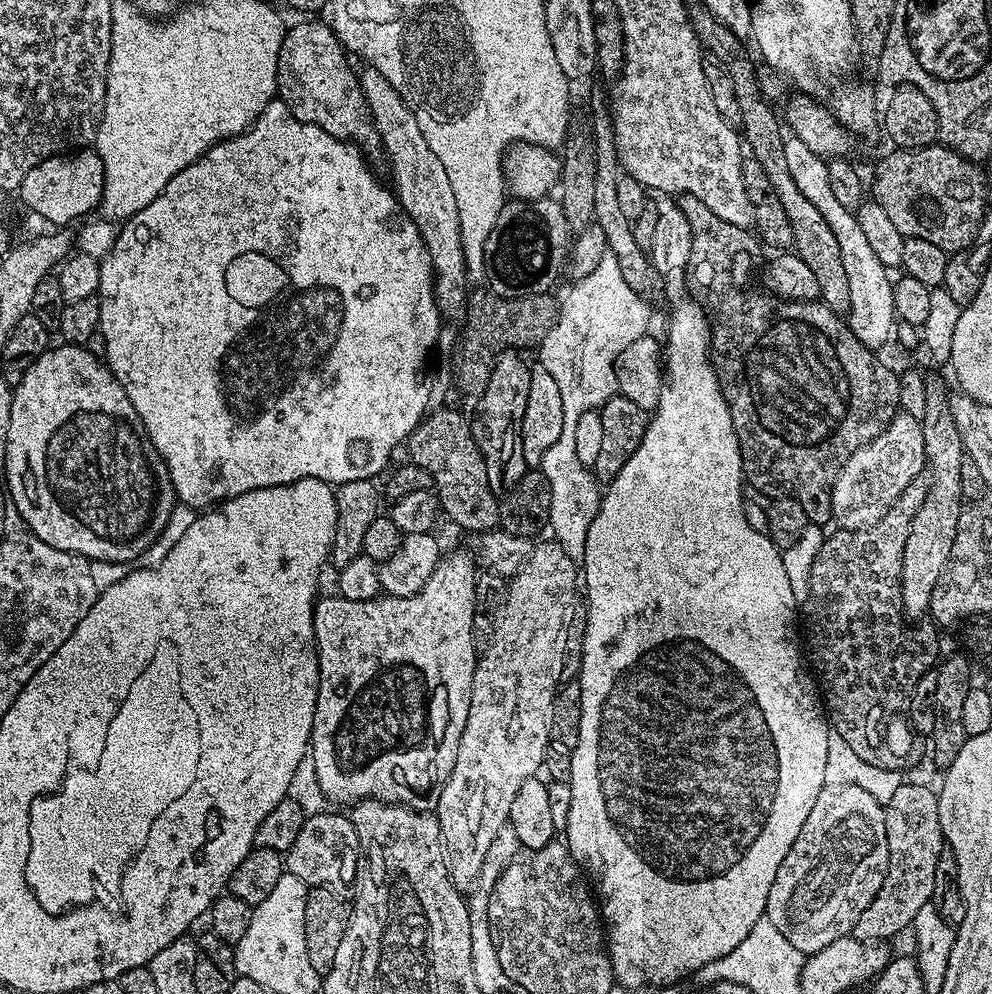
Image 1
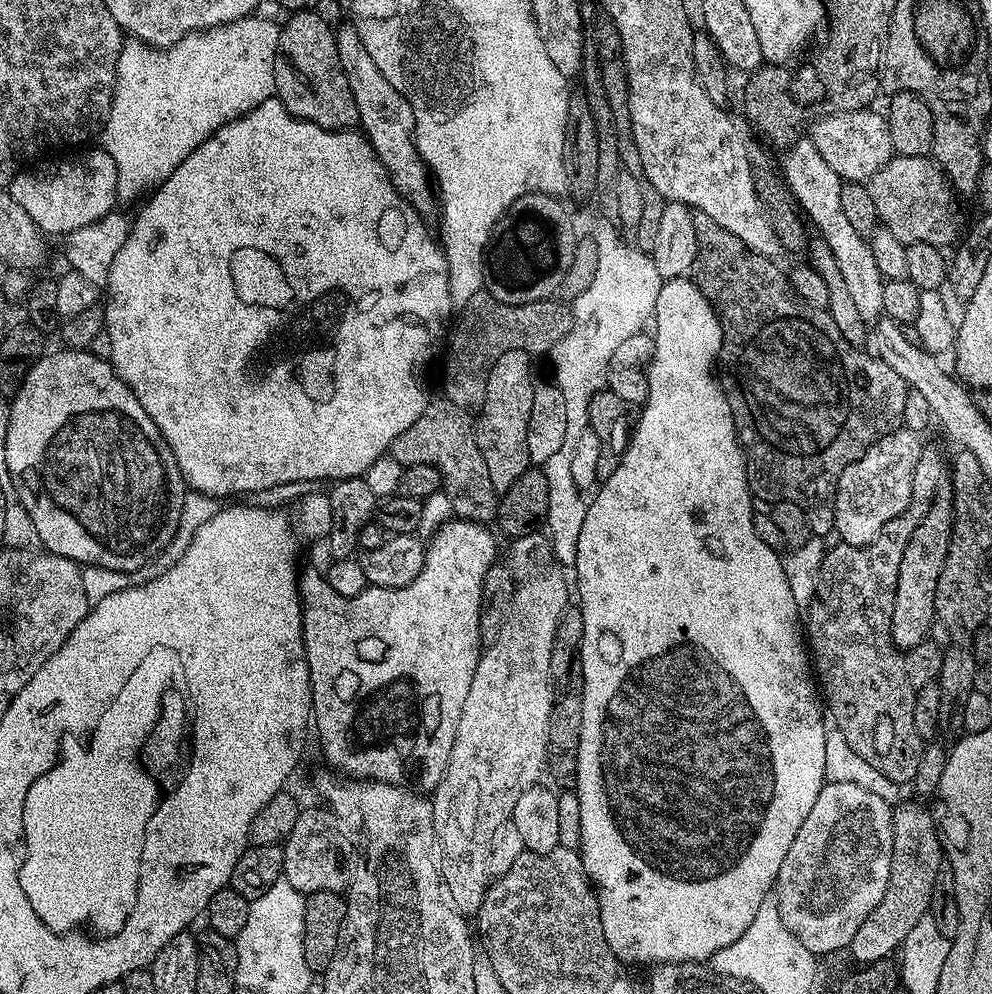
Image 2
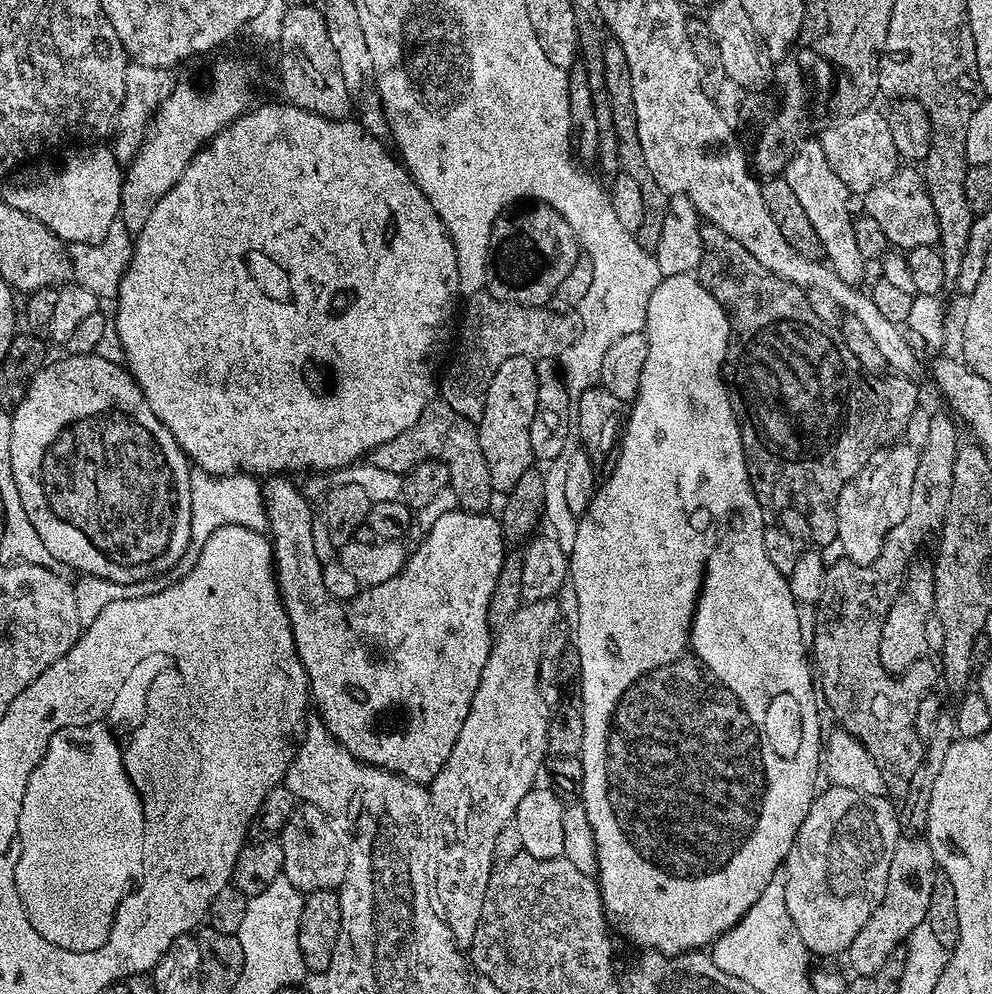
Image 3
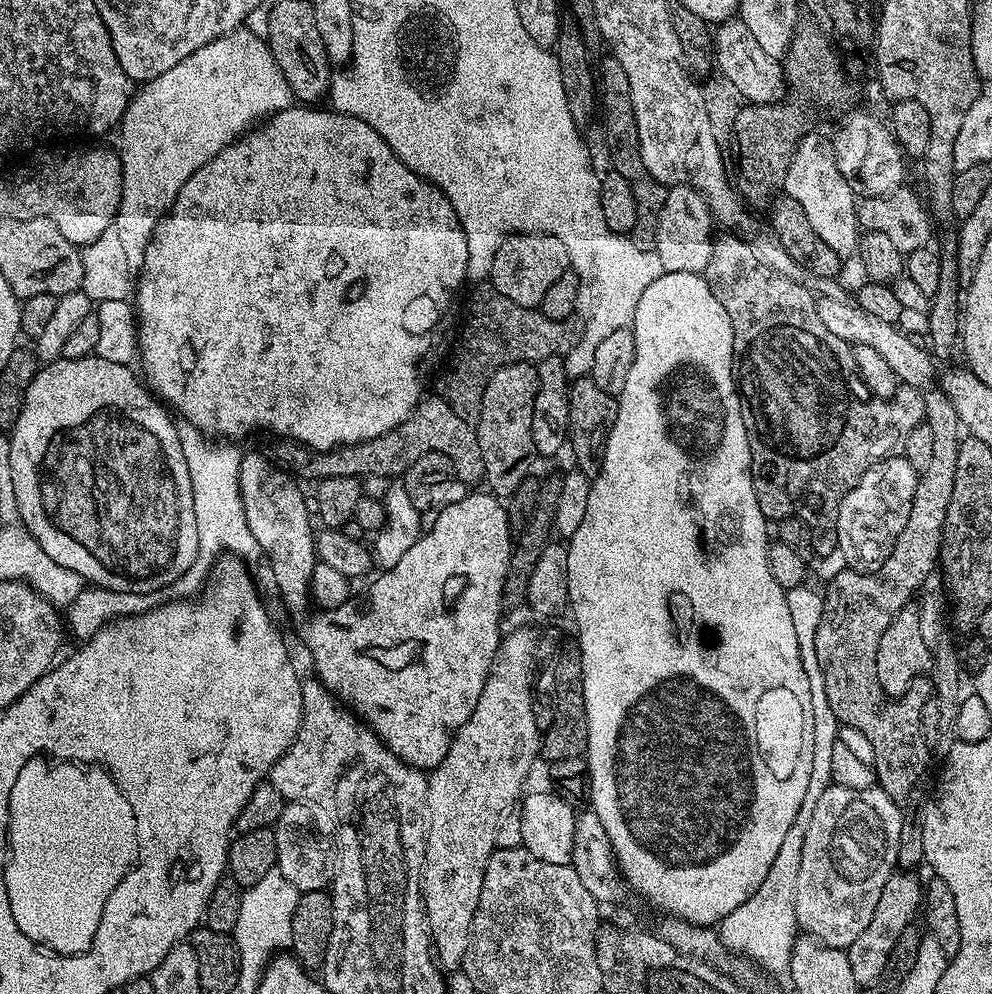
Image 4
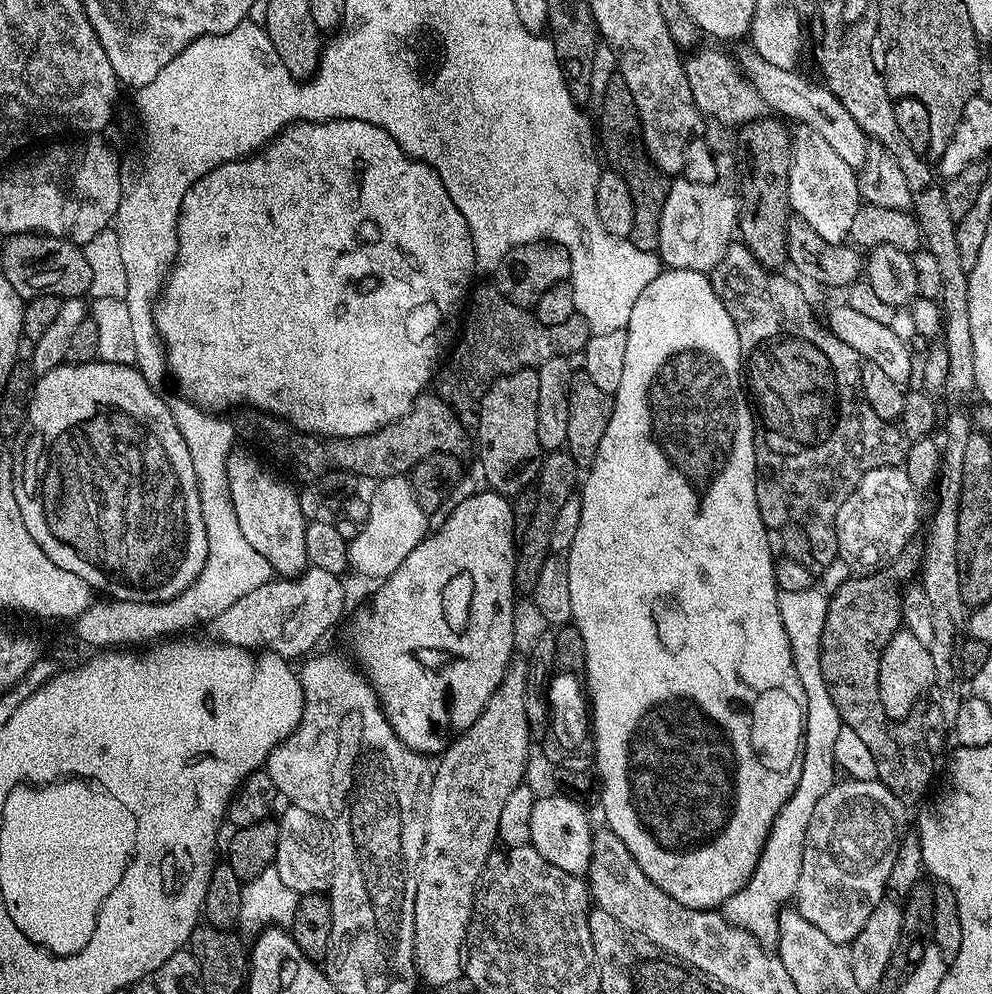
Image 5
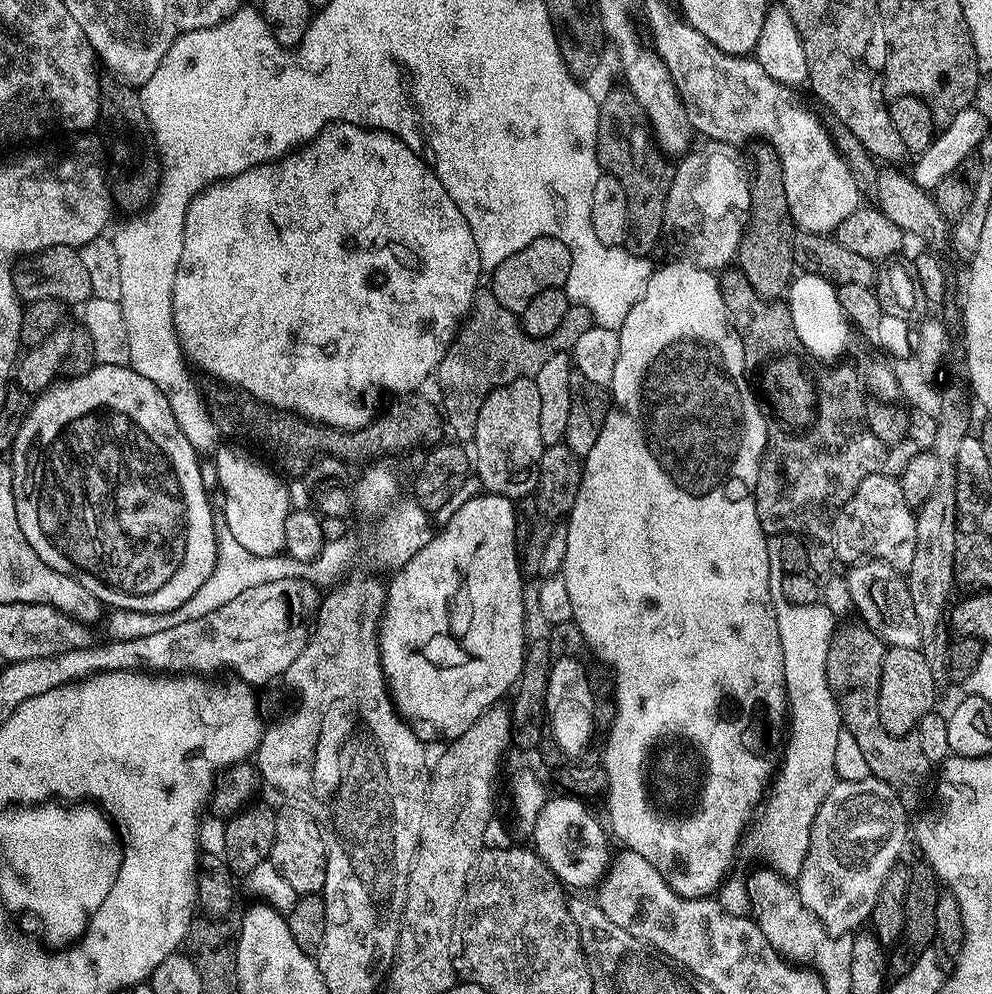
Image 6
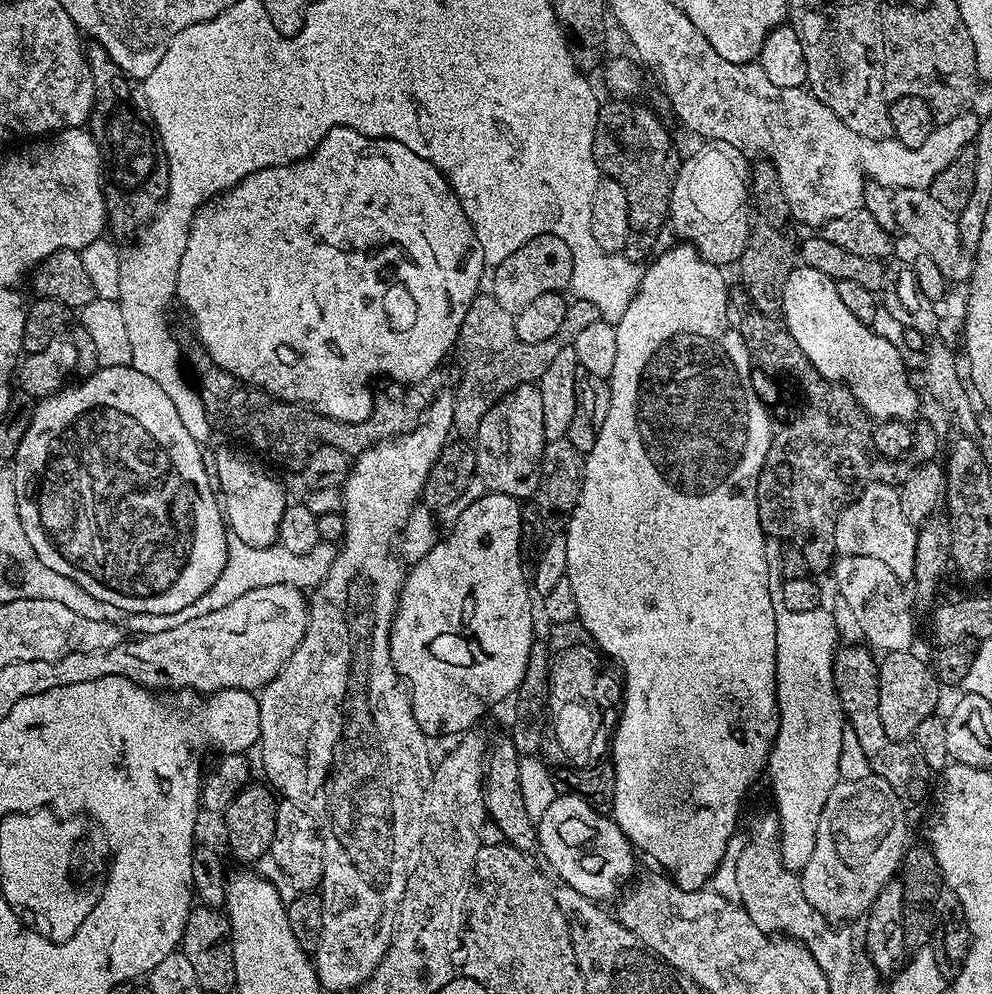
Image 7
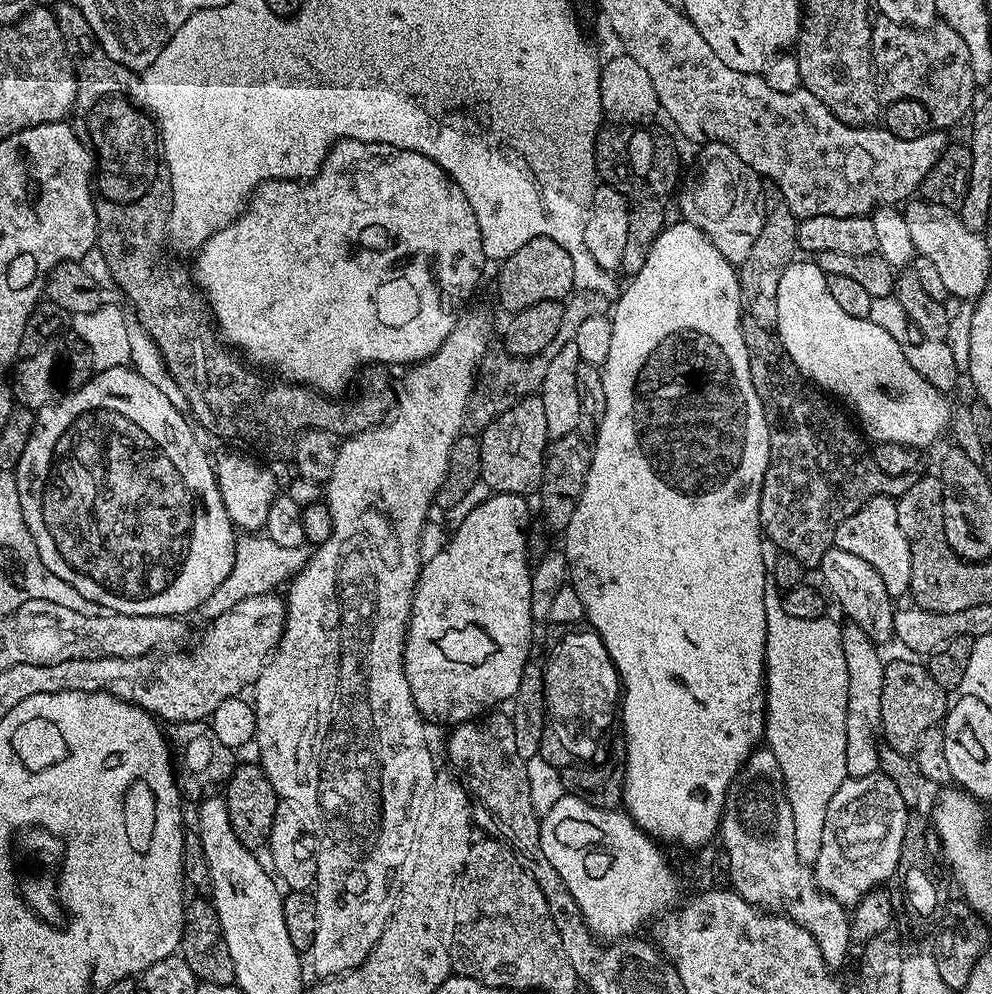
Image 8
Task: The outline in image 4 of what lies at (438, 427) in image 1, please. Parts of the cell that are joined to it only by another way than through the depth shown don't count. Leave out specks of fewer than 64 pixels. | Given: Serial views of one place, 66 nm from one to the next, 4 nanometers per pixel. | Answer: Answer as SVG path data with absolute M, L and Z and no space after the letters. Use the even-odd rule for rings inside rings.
M439 395L430 396L421 399L408 419L378 438L370 438L361 444L343 444L340 448L331 448L329 452L314 452L305 444L288 442L279 463L301 481L319 482L335 476L400 478L411 464L422 458L422 454L441 452L450 458L450 462L454 462L457 480L469 486L479 485L476 483L484 480L484 463L475 427L458 418L458 414L454 414L454 410L450 410L448 403L441 400Z

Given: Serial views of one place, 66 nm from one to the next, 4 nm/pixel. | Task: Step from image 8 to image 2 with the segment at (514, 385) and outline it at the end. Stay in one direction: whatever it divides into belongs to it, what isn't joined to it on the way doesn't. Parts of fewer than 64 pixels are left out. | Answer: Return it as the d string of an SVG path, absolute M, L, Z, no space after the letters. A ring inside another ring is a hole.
M487 290L474 294L474 298L470 298L470 302L459 309L458 319L446 344L443 399L465 410L479 409L486 398L490 370L494 362L506 354L506 350L522 350L533 358L543 357L570 331L571 324L571 311L556 298L507 304L498 302L498 298L494 298Z

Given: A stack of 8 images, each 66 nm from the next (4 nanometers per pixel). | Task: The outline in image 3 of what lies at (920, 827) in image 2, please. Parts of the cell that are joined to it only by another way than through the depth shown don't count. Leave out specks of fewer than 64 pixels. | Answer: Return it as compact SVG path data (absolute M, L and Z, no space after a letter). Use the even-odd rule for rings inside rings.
M908 834L897 842L894 846L894 858L890 858L886 894L882 894L882 902L878 902L874 914L866 918L866 926L862 926L858 934L854 934L854 942L850 942L846 953L848 964L855 975L874 974L874 970L878 970L882 962L886 962L886 958L890 958L890 954L894 954L894 950L907 941L914 926L924 923L937 871L936 859L927 839Z

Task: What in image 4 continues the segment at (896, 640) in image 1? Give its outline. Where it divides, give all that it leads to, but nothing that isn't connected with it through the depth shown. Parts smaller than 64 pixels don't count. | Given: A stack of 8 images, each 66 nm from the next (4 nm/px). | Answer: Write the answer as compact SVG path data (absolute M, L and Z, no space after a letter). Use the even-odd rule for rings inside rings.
M932 386L924 392L924 419L930 426L930 434L934 434L934 447L930 462L925 468L919 469L914 490L914 502L910 506L910 518L906 526L902 526L902 534L894 542L890 550L890 558L882 562L877 572L853 572L847 570L838 574L833 580L827 581L823 589L824 605L822 606L822 622L818 622L818 634L814 638L814 650L818 654L818 666L822 670L822 682L826 686L826 698L830 702L830 710L834 710L837 721L843 726L853 727L862 732L870 742L873 751L872 767L876 774L876 784L894 801L904 806L912 796L912 791L920 784L924 771L928 768L930 745L924 740L920 729L922 706L933 699L933 683L927 675L919 676L906 690L904 696L890 702L881 690L876 674L876 658L878 642L882 642L882 634L886 634L886 626L903 608L909 607L912 595L919 590L927 578L928 572L936 572L940 558L941 544L944 536L944 523L947 518L947 504L950 502L954 489L955 467L958 463L958 450L962 439L962 427L958 413L947 394L939 386Z

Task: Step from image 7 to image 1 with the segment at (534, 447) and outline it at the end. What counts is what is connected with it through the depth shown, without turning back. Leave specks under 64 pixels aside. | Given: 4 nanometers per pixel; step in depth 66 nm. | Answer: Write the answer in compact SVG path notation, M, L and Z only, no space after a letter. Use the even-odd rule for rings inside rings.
M519 351L503 352L494 362L490 370L490 382L486 382L486 390L478 397L480 404L476 408L476 416L471 417L472 433L478 442L478 450L486 462L486 478L490 478L490 490L497 494L509 492L522 478L522 474L529 471L526 458L522 458L522 414L526 414L526 397L530 395L530 374L532 373L529 361L524 361Z

